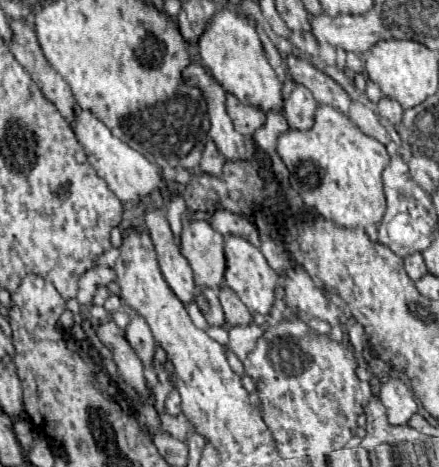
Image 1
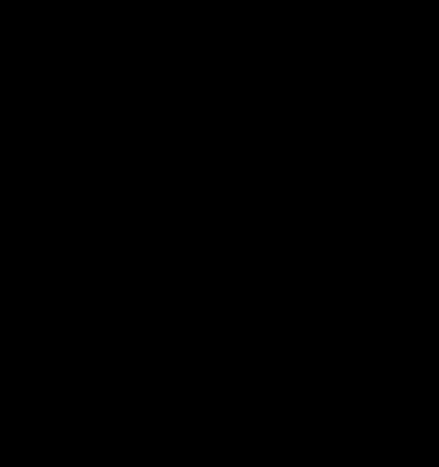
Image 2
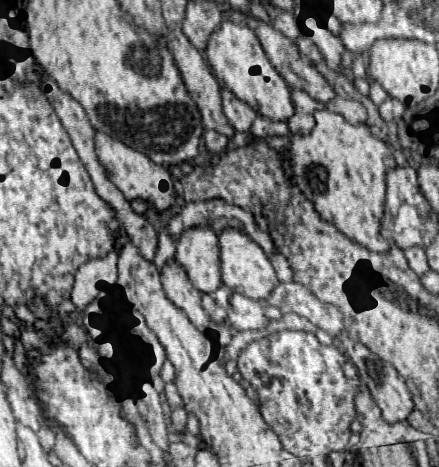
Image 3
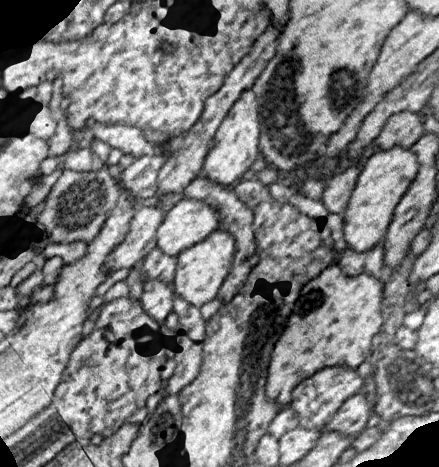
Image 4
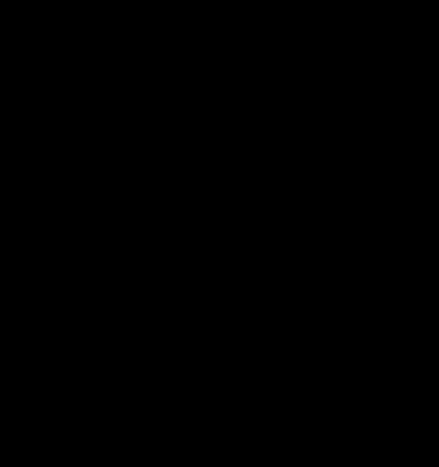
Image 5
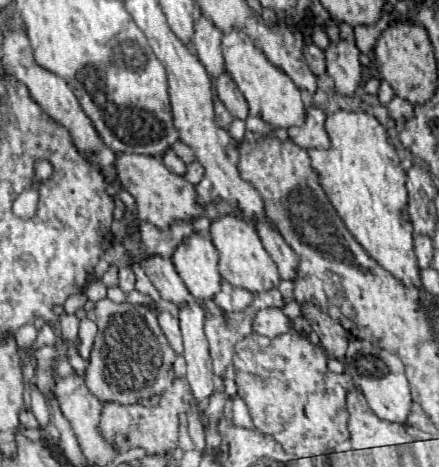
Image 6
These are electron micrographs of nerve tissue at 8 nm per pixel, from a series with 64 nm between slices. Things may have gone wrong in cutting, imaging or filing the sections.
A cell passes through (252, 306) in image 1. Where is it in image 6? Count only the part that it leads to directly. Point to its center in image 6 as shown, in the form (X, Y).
(244, 262)

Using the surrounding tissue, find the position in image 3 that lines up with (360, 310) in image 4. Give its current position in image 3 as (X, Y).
(349, 139)

